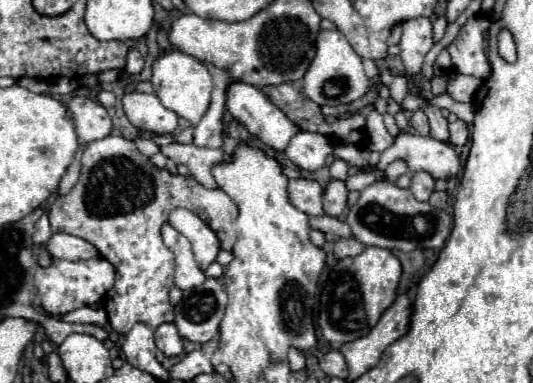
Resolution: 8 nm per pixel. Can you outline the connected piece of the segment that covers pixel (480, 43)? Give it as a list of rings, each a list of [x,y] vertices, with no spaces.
[[[472,16],[468,22],[460,28],[454,42],[448,46],[448,52],[452,56],[452,68],[460,74],[474,76],[478,80],[486,80],[492,72],[486,50],[484,50],[484,36],[490,28],[488,16]]]

